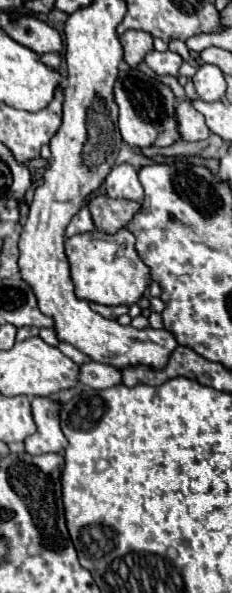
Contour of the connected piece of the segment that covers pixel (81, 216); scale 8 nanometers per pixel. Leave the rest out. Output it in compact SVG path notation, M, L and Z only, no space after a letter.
M81 208L73 220L69 222L67 230L65 230L65 238L71 238L75 234L81 234L81 232L89 232L89 230L95 230L93 222L91 222L91 216L89 216L89 210L87 208Z

